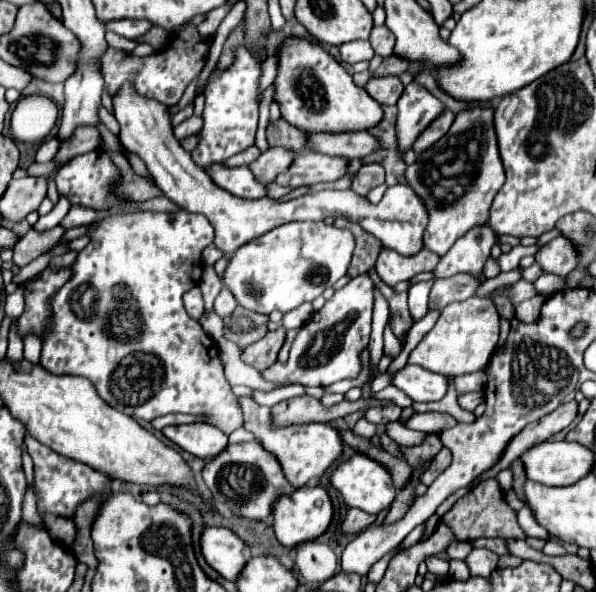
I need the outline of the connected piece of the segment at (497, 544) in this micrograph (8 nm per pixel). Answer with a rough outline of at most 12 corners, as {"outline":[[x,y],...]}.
{"outline":[[476,539],[474,549],[490,549],[498,555],[508,553],[502,539]]}

